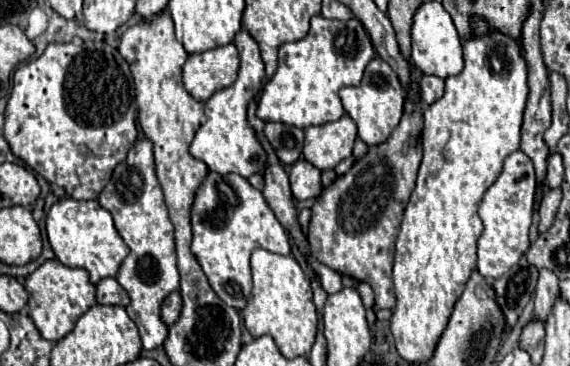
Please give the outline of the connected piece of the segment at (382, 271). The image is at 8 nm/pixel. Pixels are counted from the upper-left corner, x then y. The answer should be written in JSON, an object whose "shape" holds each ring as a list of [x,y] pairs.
{"shape":[[[411,99],[405,101],[405,113],[395,133],[383,143],[369,147],[369,153],[355,161],[349,173],[323,189],[311,207],[309,221],[309,249],[315,259],[357,281],[373,287],[375,307],[393,309],[393,255],[403,211],[415,189],[417,169],[421,163],[421,149],[415,141],[423,125],[423,107]]]}

